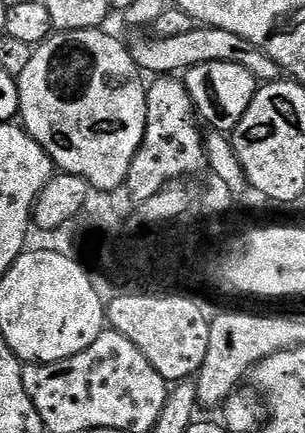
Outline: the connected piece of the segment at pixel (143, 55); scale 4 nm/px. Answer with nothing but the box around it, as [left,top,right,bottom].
[128,25,283,84]

